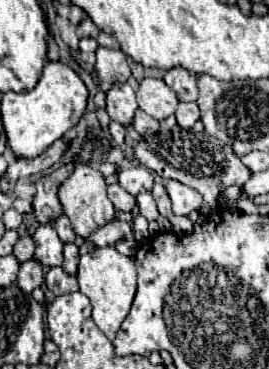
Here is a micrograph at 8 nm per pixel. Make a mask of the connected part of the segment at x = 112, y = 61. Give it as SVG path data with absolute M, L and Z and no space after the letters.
M99 46L95 70L99 76L99 90L105 94L107 94L107 90L111 90L113 84L125 82L131 78L131 68L121 50L109 50L109 48Z

